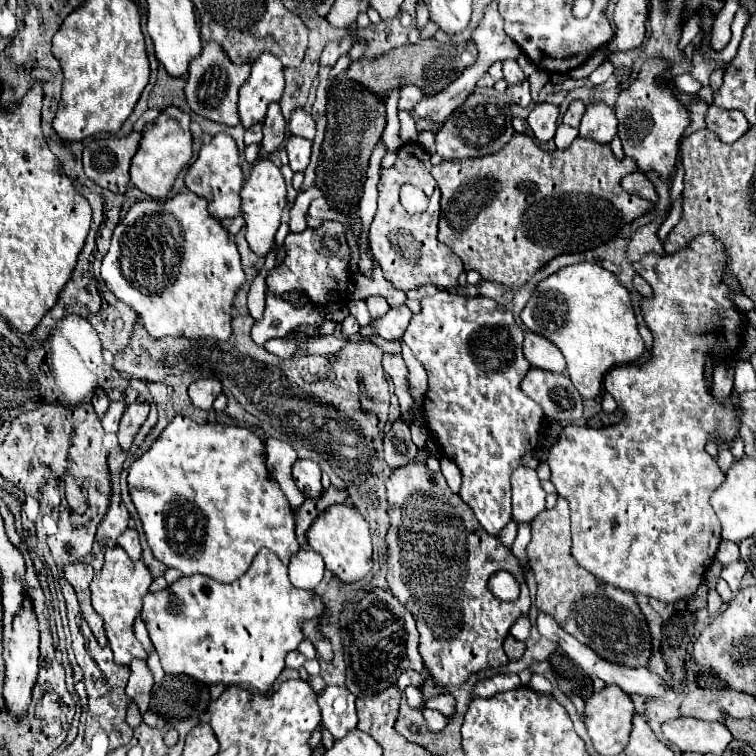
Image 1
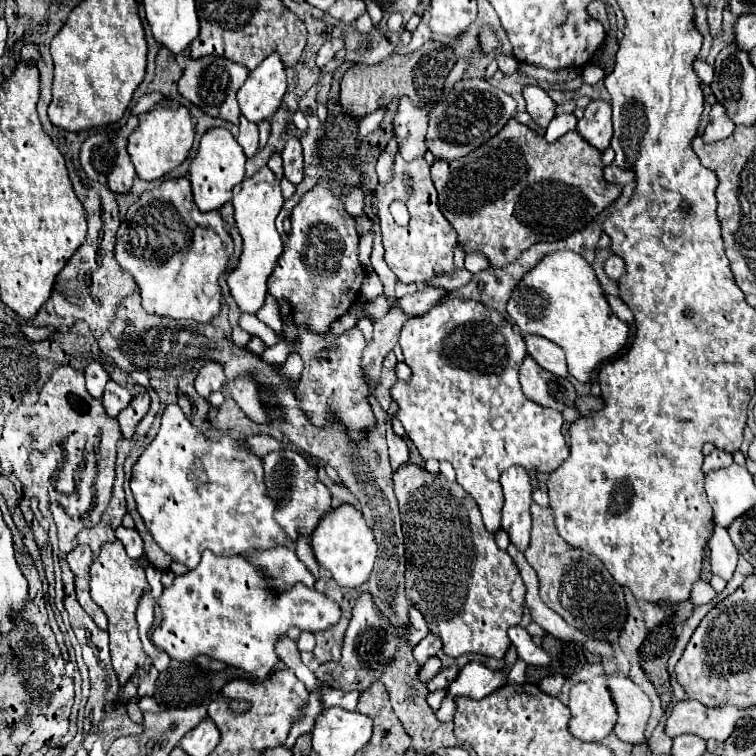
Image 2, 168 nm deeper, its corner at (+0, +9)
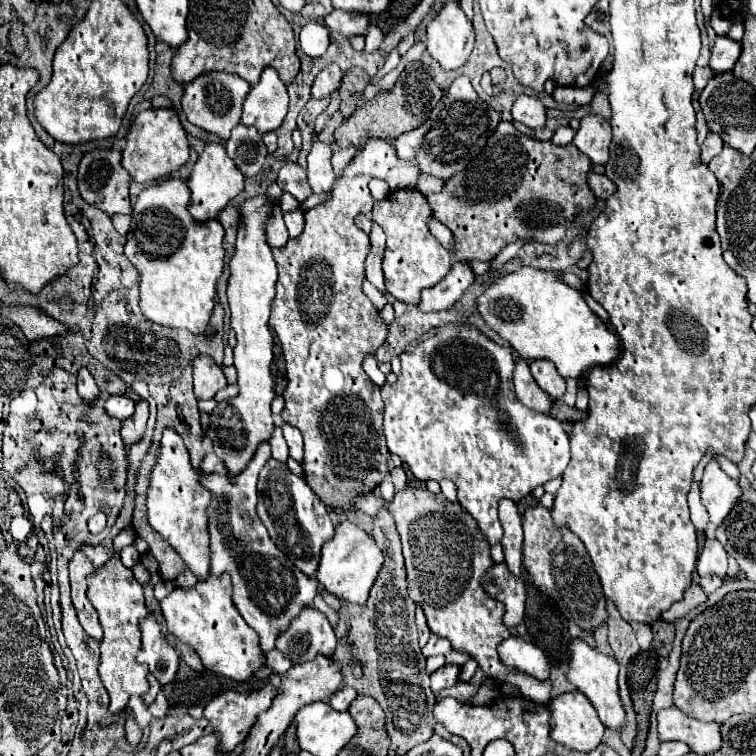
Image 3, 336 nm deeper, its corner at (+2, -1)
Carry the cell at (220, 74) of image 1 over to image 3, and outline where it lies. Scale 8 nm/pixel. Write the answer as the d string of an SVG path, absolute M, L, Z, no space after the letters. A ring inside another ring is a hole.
M208 72L184 86L182 108L184 108L186 118L194 126L198 126L206 132L212 132L212 134L220 136L222 140L228 140L232 128L240 124L242 104L244 104L248 90L250 90L250 84L246 80L242 80L240 76L234 76L228 72Z

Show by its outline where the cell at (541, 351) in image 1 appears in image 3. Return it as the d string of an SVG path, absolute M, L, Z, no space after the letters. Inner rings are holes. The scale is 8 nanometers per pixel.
M530 362L528 364L530 370L532 370L532 376L536 380L536 384L552 398L552 400L558 400L564 396L566 392L566 384L564 384L564 378L558 374L558 370L554 368L552 362Z

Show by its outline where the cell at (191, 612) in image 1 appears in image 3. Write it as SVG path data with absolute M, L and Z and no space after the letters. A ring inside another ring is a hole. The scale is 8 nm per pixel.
M224 574L222 578L210 576L198 582L194 588L174 588L160 602L162 616L166 620L168 632L180 642L192 646L206 670L228 676L238 682L252 680L252 674L262 668L262 650L258 644L258 634L246 626L232 602L232 582Z

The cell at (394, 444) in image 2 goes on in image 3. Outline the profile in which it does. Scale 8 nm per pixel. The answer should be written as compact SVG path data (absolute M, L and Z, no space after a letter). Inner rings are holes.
M392 468L390 476L392 476L392 482L394 482L394 488L396 488L396 492L400 492L400 490L406 490L406 488L408 488L406 472L404 472L402 468Z

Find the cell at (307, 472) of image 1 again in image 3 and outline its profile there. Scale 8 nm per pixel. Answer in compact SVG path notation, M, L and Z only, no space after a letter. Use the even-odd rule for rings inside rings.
M270 458L258 476L258 516L268 528L274 544L294 562L298 570L312 576L318 570L320 550L334 536L334 524L326 506L308 488L308 484L292 474L286 464Z

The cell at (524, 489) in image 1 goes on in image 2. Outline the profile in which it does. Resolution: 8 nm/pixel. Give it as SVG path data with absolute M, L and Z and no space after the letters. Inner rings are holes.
M512 466L502 472L500 484L504 488L504 508L502 508L502 528L510 534L512 544L526 550L532 528L532 482L526 468Z

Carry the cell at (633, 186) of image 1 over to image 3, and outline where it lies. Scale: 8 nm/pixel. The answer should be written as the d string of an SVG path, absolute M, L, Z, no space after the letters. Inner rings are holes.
M590 170L590 174L588 174L588 184L590 184L590 190L594 192L596 198L608 198L608 196L612 196L614 190L616 190L616 186L614 186L604 174L596 174L596 172L592 172L592 170Z

